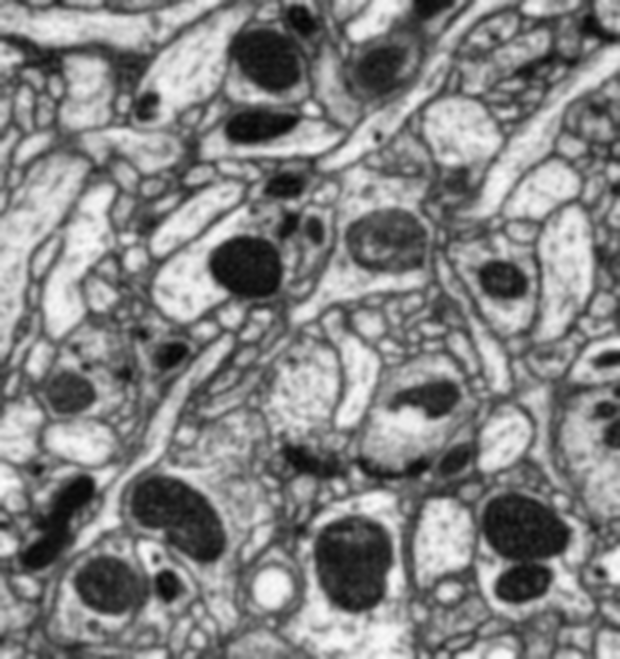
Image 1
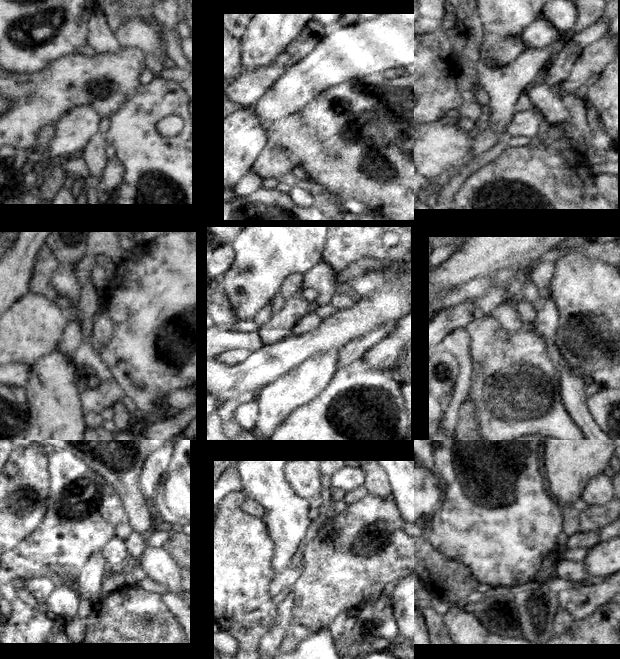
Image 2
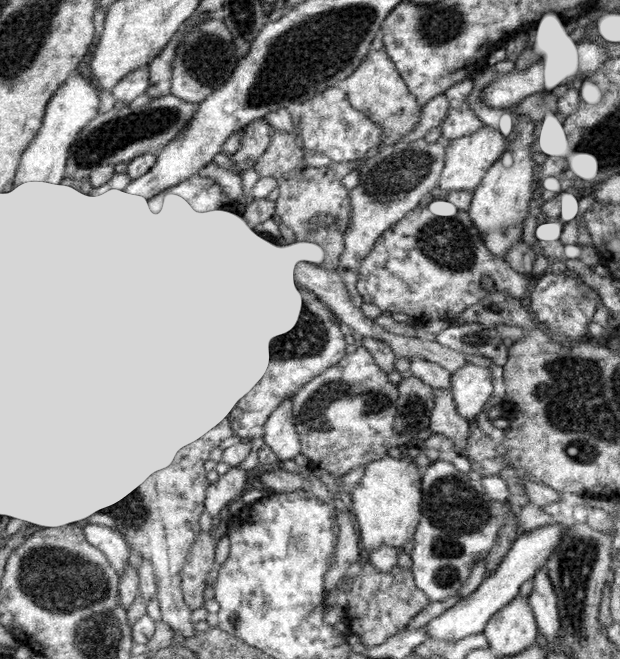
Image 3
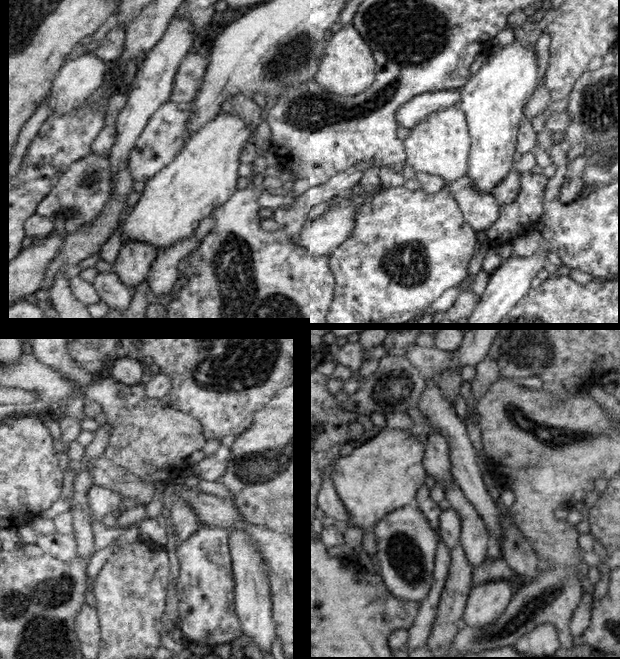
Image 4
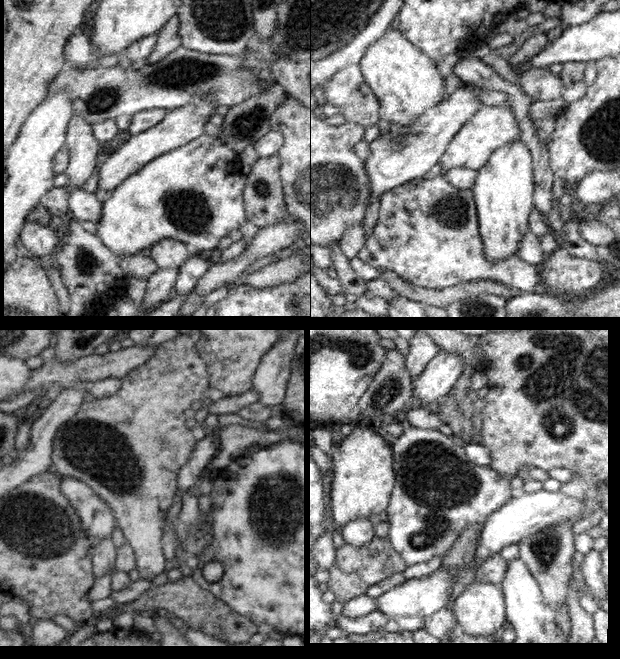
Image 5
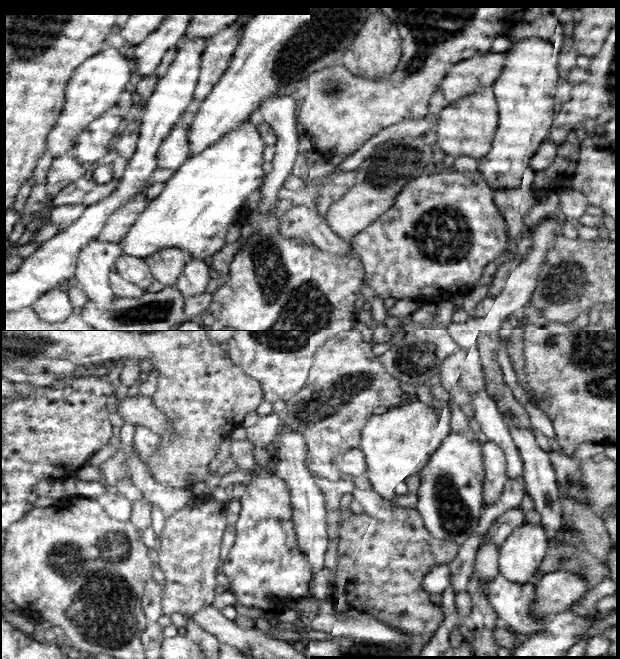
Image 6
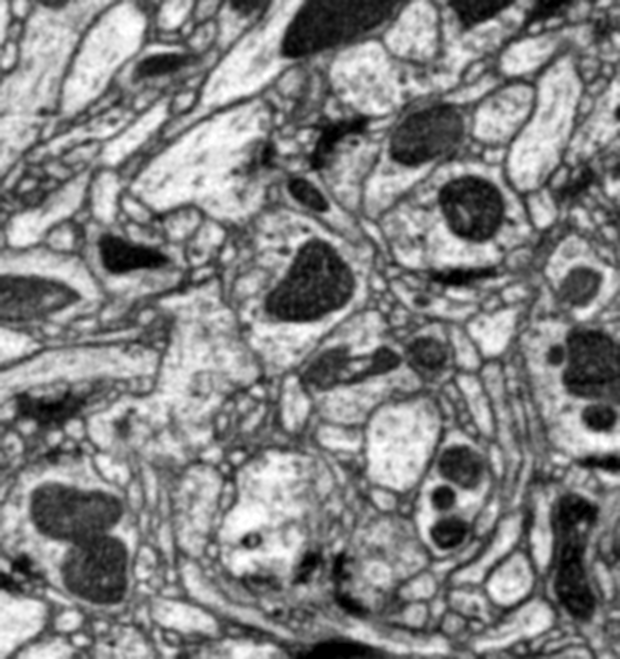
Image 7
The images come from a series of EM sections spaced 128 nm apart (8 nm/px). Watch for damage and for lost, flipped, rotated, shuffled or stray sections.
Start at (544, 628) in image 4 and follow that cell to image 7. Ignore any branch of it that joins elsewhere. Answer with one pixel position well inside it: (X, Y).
(522, 624)

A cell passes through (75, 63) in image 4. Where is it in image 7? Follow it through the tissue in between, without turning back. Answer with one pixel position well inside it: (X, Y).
(118, 35)

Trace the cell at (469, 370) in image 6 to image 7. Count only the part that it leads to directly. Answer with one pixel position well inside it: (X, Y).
(467, 358)

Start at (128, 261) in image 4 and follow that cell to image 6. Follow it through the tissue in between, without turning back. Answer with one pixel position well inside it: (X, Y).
(167, 266)

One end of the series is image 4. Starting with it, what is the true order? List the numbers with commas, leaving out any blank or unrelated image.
4, 6, 7, 3, 5, 1, 2

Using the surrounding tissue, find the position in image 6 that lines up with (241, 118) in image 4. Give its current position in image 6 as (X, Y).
(270, 106)

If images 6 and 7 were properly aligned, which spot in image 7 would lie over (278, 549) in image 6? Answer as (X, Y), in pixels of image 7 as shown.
(269, 518)

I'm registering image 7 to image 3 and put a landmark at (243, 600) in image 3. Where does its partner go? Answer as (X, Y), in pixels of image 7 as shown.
(247, 544)

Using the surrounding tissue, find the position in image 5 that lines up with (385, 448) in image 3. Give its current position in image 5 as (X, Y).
(363, 411)

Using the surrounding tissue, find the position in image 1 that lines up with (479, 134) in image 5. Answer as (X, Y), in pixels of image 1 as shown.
(539, 179)

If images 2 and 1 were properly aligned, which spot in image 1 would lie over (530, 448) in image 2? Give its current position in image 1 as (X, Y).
(393, 552)

